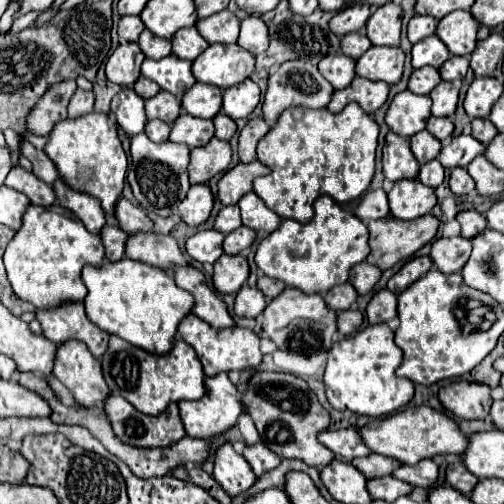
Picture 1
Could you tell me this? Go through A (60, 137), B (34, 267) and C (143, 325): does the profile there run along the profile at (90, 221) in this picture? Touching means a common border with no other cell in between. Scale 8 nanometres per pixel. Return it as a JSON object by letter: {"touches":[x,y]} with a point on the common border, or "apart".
{"A":{"touches":[86,194]},"B":{"touches":[77,218]},"C":"apart"}

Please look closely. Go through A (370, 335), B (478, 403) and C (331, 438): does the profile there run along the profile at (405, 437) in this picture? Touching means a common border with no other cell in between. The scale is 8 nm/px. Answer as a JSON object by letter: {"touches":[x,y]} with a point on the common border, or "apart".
{"A":{"touches":[392,412]},"B":{"touches":[450,414]},"C":{"touches":[364,441]}}

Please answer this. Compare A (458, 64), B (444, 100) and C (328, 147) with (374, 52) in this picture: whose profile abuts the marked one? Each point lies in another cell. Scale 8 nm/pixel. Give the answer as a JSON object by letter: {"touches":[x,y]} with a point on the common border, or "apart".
{"A":"apart","B":"apart","C":"apart"}

